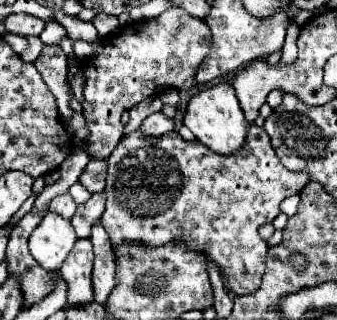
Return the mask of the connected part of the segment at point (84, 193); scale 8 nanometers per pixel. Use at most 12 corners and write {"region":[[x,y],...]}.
{"region":[[81,182],[69,188],[77,204],[83,204],[91,198],[89,192]]}

